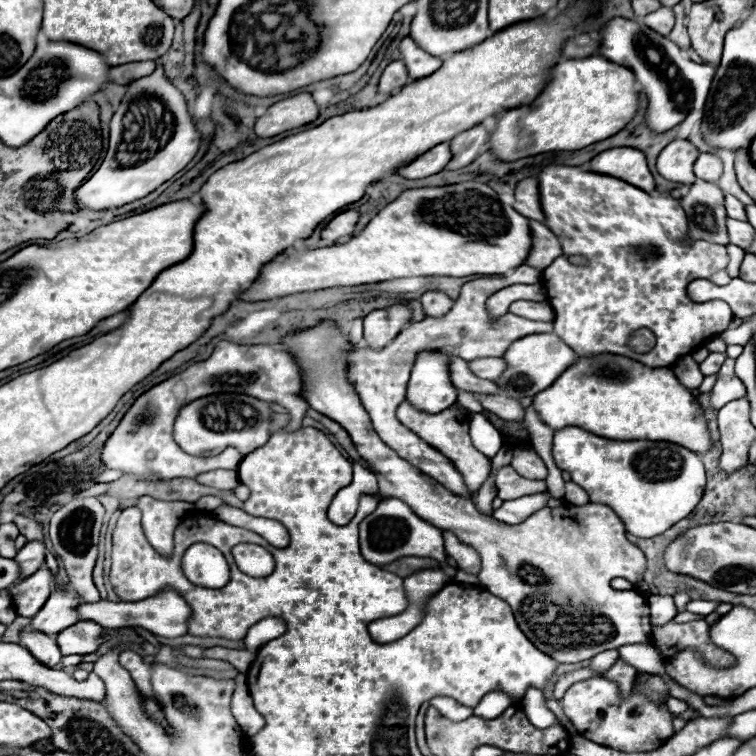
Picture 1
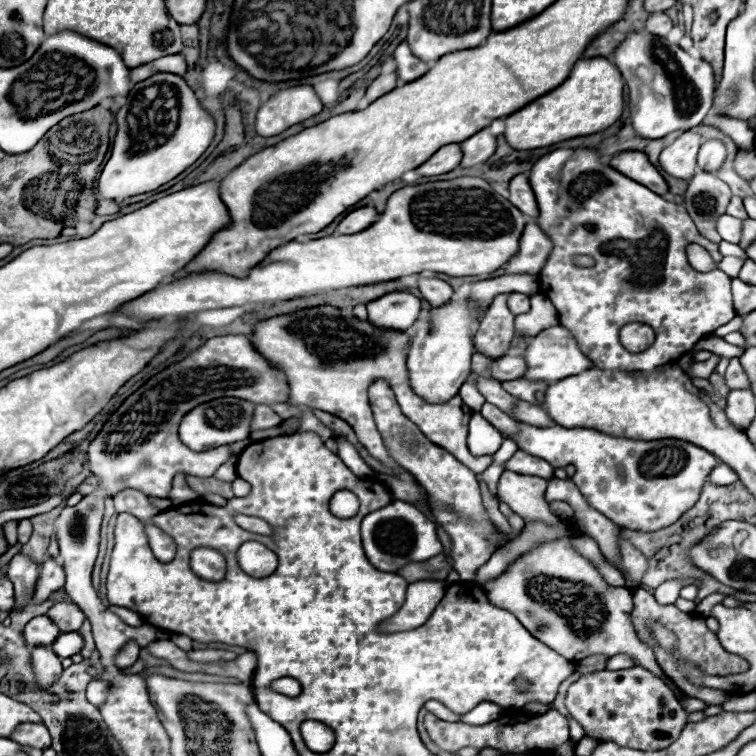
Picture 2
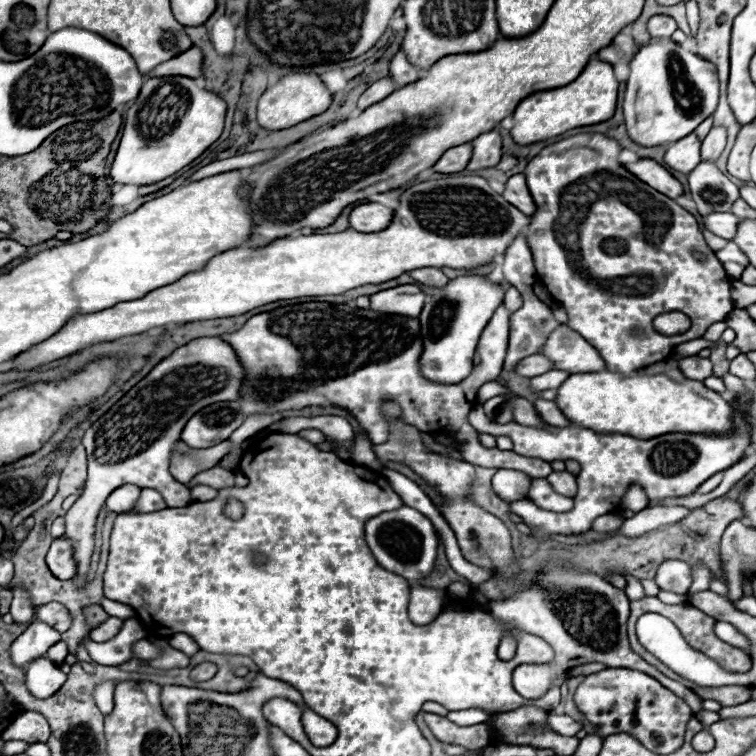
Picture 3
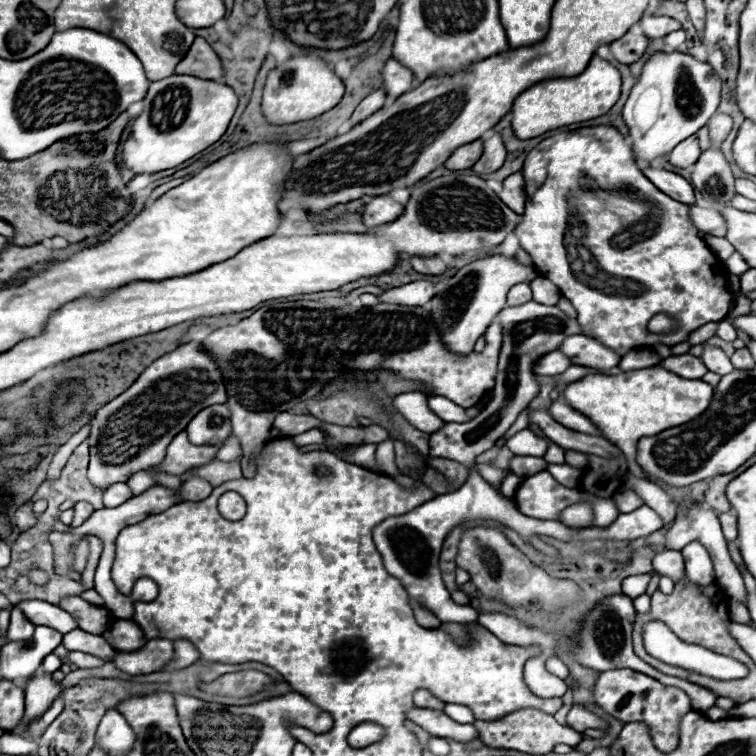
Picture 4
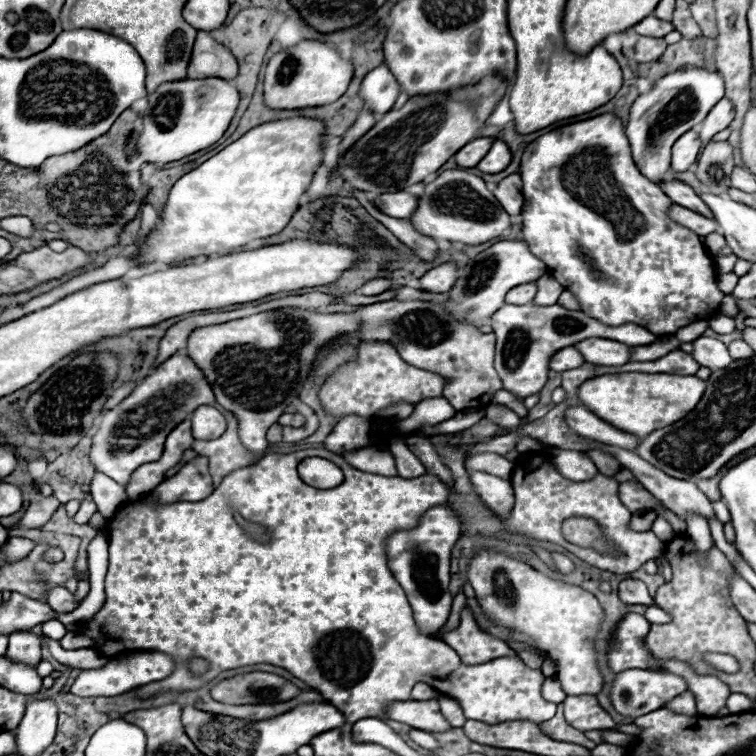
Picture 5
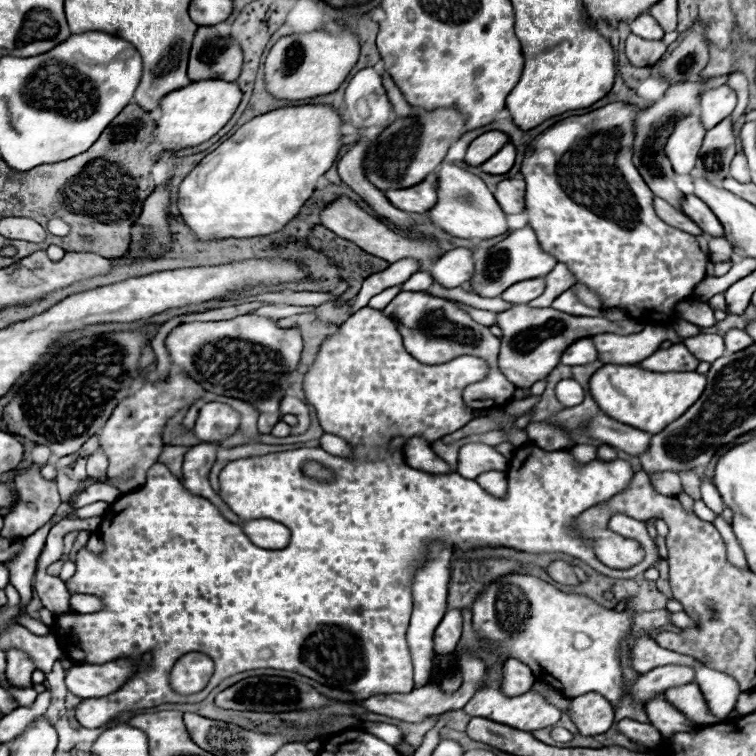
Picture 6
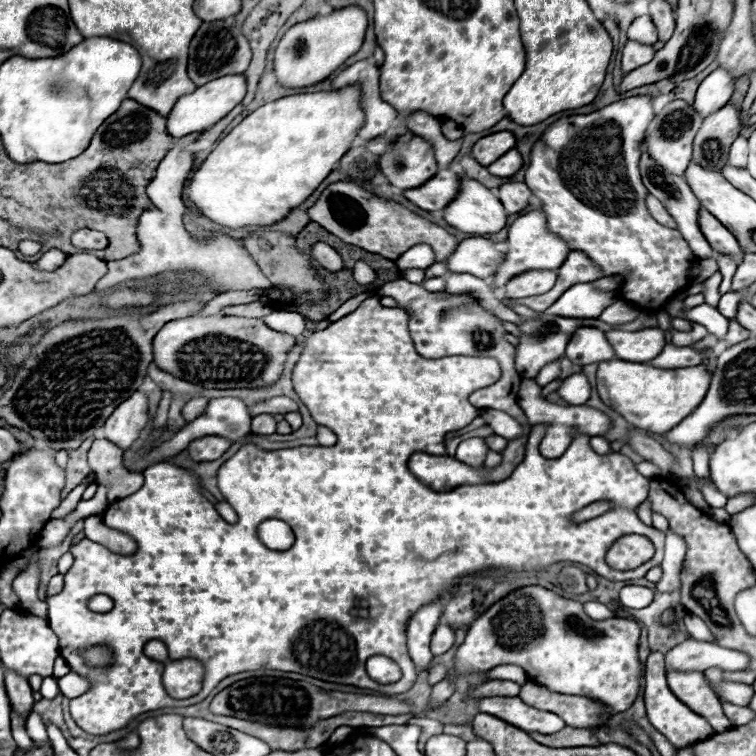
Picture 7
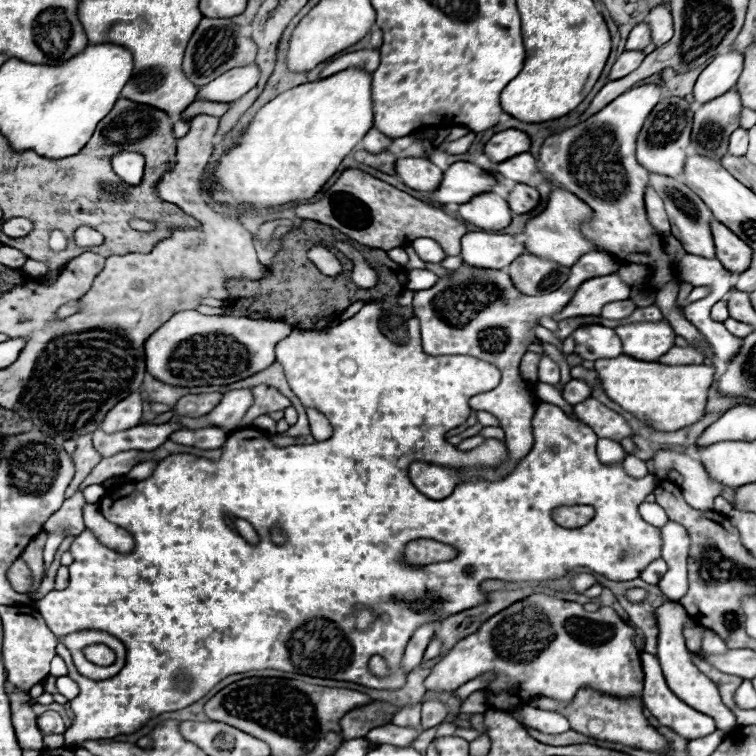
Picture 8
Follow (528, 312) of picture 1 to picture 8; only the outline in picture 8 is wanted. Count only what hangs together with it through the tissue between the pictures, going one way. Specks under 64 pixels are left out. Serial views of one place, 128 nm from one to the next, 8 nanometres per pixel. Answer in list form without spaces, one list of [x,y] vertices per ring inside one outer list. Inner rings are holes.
[[[524,252],[518,260],[514,260],[514,264],[508,266],[508,274],[520,292],[538,296],[558,290],[570,276],[570,266],[554,264],[552,260],[542,260]]]

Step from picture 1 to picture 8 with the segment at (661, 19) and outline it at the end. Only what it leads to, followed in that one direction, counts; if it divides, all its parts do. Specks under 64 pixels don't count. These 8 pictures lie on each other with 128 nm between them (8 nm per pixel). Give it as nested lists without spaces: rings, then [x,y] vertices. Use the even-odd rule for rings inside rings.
[[[642,22],[642,24],[632,28],[632,32],[630,32],[628,40],[626,40],[624,50],[626,48],[642,48],[644,50],[648,44],[650,44],[650,30],[648,30],[648,24]]]

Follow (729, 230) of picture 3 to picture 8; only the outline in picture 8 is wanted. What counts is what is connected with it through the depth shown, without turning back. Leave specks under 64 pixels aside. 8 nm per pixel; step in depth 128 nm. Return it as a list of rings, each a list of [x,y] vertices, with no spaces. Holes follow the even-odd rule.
[[[646,188],[646,196],[644,196],[644,202],[646,202],[646,212],[648,212],[648,220],[654,228],[658,228],[660,232],[670,232],[670,222],[668,222],[668,216],[664,212],[664,204],[662,204],[662,198],[654,192],[654,188]]]

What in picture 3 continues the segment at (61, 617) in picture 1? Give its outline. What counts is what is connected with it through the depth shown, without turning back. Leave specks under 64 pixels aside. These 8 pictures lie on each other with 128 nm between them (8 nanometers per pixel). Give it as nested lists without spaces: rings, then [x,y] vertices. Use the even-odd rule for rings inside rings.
[[[32,622],[10,646],[10,656],[14,666],[26,666],[38,656],[44,656],[60,640],[60,632],[44,622]]]

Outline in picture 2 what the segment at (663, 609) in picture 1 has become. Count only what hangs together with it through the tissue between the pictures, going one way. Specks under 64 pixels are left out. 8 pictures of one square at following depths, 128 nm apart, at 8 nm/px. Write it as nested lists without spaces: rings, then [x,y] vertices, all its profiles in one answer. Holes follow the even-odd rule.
[[[686,578],[666,580],[664,584],[660,584],[660,586],[656,588],[654,596],[656,596],[656,600],[658,600],[660,604],[674,604],[674,600],[678,598],[680,590],[682,590],[686,584],[690,584],[690,580],[686,580]]]

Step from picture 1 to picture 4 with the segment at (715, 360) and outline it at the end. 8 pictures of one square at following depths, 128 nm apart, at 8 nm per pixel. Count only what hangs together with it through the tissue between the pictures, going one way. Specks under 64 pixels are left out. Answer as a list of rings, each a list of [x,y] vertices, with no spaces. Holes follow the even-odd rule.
[[[678,354],[678,356],[668,356],[660,362],[662,368],[666,368],[668,372],[674,372],[682,378],[702,378],[708,370],[702,364],[700,358],[690,356],[690,354]]]

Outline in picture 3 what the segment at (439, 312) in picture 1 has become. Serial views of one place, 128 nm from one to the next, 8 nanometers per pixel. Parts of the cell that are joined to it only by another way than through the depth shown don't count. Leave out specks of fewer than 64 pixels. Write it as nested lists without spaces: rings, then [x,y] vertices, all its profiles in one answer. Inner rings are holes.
[[[416,268],[416,270],[410,270],[410,276],[416,282],[424,286],[434,286],[434,288],[442,288],[448,282],[448,278],[442,274],[440,268]]]

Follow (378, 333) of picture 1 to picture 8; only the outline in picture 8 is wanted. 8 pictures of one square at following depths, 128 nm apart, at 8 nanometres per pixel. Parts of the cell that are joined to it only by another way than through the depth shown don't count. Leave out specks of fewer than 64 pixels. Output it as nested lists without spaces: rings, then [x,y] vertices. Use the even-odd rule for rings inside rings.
[[[468,232],[462,238],[462,258],[478,268],[508,268],[516,256],[524,252],[524,244],[512,234],[498,232]]]

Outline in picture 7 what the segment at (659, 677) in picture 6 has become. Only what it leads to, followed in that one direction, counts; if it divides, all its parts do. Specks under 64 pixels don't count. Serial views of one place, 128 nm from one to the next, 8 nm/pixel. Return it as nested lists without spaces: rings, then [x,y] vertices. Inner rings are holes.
[[[692,638],[674,646],[666,654],[666,668],[674,668],[674,670],[704,672],[706,668],[720,668],[728,672],[740,672],[740,670],[746,670],[748,666],[750,666],[748,654],[722,648],[710,642],[698,642]]]

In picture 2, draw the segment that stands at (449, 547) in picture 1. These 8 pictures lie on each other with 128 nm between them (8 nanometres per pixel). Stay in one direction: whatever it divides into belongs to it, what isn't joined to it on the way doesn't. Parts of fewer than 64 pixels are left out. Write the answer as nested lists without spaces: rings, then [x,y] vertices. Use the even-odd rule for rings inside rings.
[[[376,380],[374,386],[370,386],[370,404],[390,458],[418,480],[418,484],[424,488],[430,500],[430,508],[436,520],[450,534],[454,570],[460,574],[460,578],[474,576],[474,572],[484,562],[488,562],[494,550],[500,546],[500,536],[502,536],[484,510],[476,474],[470,468],[466,468],[462,462],[458,462],[452,454],[448,454],[444,448],[432,444],[418,430],[418,426],[402,414],[392,388],[384,380]]]

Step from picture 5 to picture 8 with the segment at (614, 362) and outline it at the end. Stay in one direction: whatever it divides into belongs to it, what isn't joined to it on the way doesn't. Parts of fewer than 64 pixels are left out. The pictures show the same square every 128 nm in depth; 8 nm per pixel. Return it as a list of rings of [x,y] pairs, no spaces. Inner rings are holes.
[[[666,320],[624,324],[616,328],[616,334],[622,338],[624,354],[644,362],[656,362],[674,346],[676,338],[674,328]]]

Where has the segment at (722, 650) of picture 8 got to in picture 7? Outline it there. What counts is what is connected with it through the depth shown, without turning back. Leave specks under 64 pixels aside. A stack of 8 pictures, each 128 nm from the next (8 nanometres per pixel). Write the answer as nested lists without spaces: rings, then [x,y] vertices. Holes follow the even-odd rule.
[[[686,614],[686,616],[684,616],[684,624],[686,624],[686,628],[688,628],[688,632],[690,632],[692,638],[696,638],[696,640],[706,640],[706,642],[714,642],[712,632],[706,628],[706,624],[704,624],[700,618],[696,618],[696,616],[692,616],[692,614]]]

